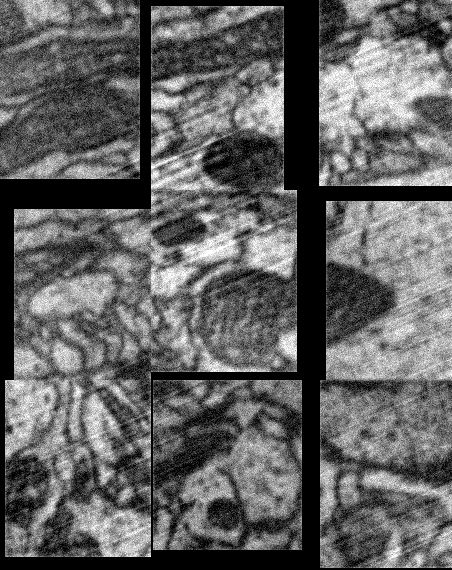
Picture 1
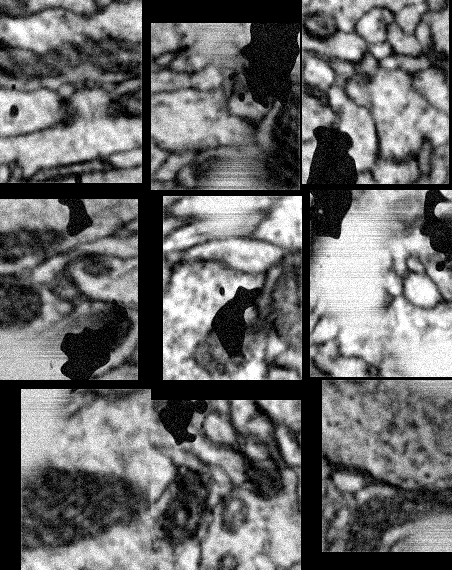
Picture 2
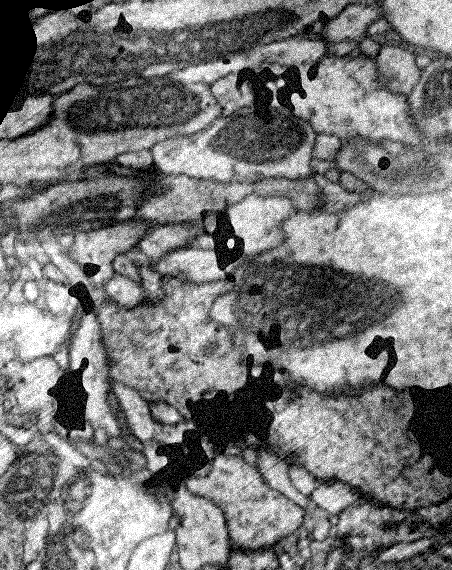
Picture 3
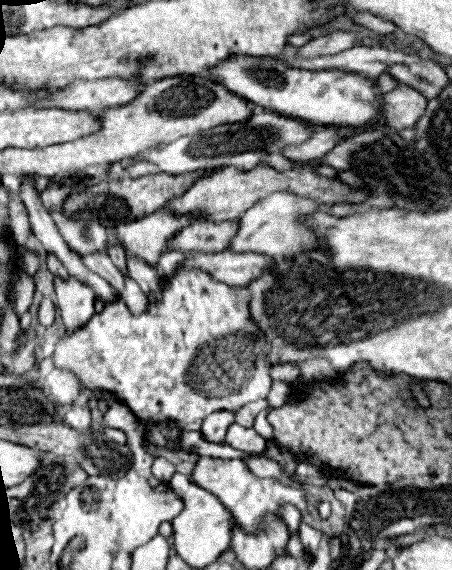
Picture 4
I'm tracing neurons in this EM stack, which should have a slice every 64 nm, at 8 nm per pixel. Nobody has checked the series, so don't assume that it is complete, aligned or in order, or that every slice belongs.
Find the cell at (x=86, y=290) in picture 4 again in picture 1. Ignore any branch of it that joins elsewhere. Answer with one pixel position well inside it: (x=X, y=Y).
(x=68, y=362)

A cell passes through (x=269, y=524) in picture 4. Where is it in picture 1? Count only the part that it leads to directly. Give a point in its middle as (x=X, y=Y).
(x=259, y=544)

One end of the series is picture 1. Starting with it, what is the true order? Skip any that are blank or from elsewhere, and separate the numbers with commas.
1, 3, 2, 4

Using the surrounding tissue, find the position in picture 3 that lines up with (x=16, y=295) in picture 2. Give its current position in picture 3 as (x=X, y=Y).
(x=179, y=93)

